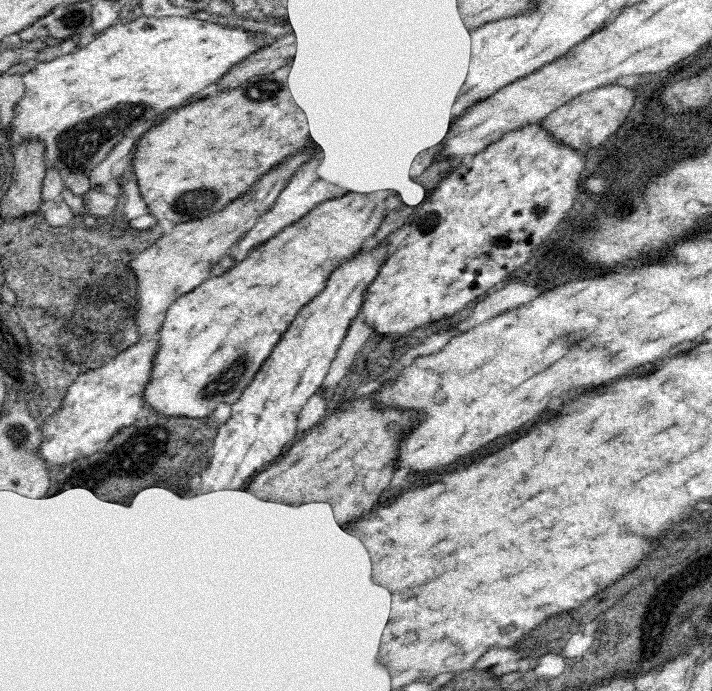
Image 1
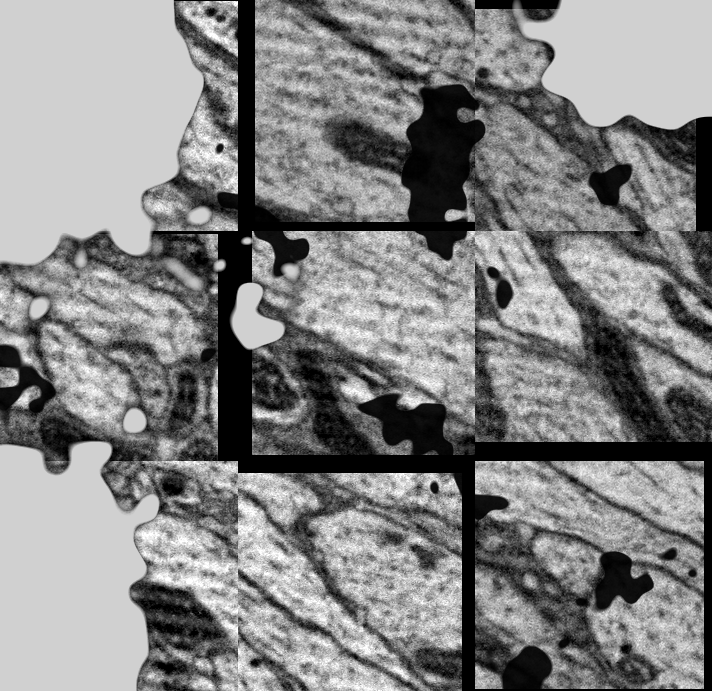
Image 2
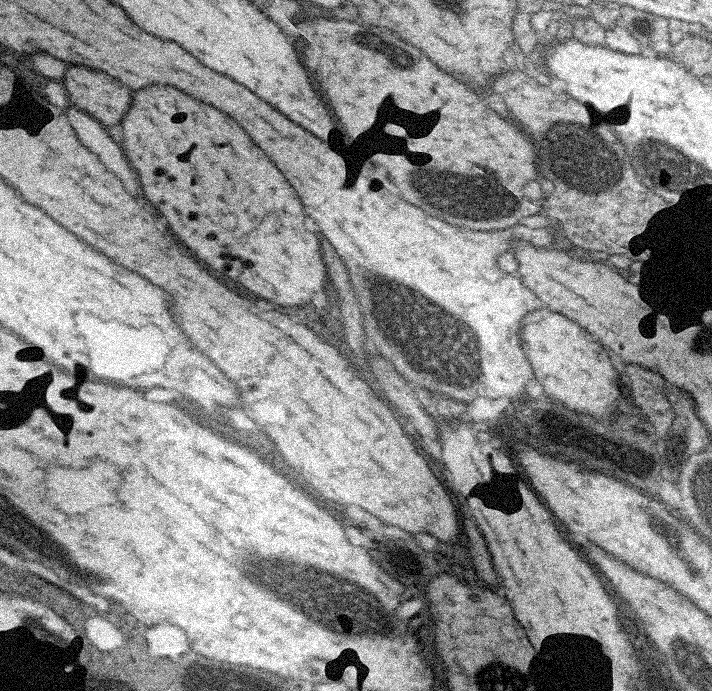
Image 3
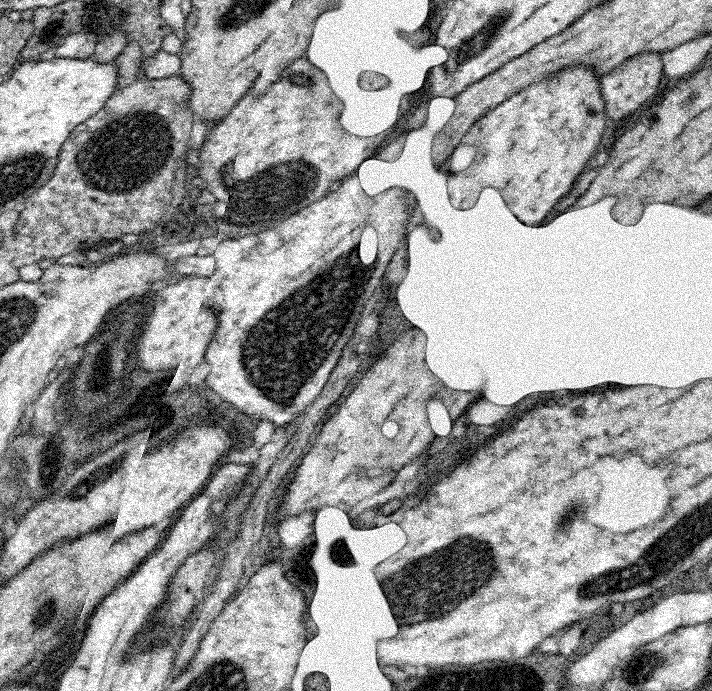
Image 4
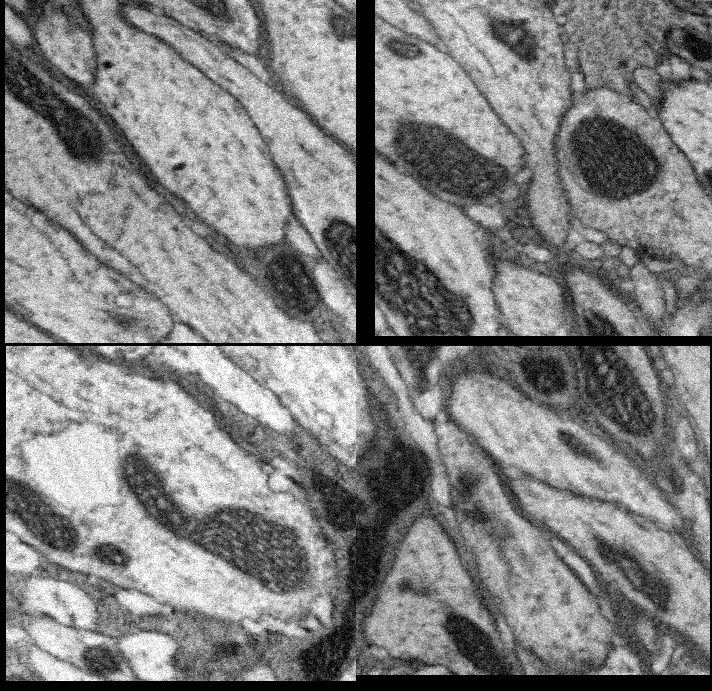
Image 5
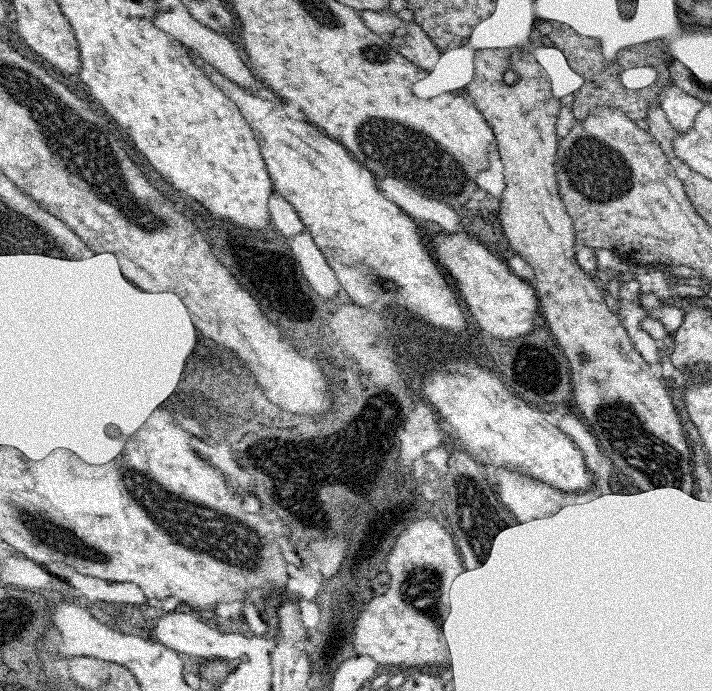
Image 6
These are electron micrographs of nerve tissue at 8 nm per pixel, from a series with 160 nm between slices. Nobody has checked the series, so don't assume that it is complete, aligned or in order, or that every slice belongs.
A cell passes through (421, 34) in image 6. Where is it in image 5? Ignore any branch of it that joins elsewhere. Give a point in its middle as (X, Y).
(390, 6)

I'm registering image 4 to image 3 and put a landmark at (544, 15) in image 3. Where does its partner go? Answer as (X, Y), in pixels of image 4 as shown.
(164, 7)

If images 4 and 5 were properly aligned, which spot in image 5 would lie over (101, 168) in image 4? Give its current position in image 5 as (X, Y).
(633, 172)

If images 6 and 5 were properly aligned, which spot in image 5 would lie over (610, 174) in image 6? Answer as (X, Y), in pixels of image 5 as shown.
(628, 164)

